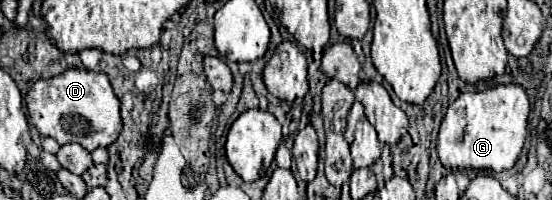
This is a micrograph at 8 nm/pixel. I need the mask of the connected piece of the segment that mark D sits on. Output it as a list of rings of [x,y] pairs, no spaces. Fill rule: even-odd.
[[[67,68],[53,78],[37,80],[31,84],[25,104],[29,118],[39,134],[55,138],[61,146],[77,142],[85,150],[93,152],[99,146],[107,148],[109,144],[113,144],[121,132],[119,98],[113,92],[109,76],[103,72]]]

